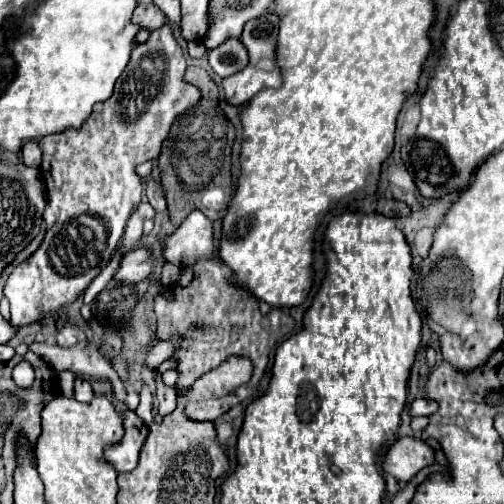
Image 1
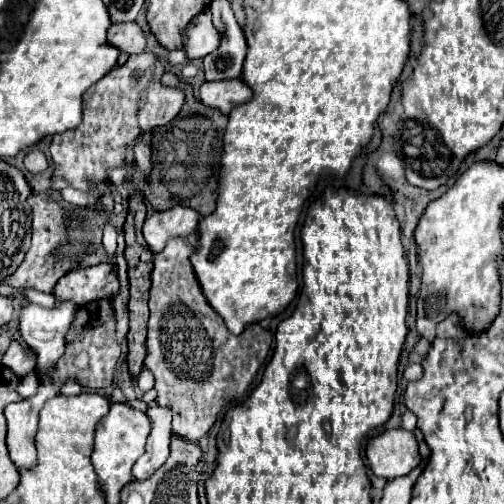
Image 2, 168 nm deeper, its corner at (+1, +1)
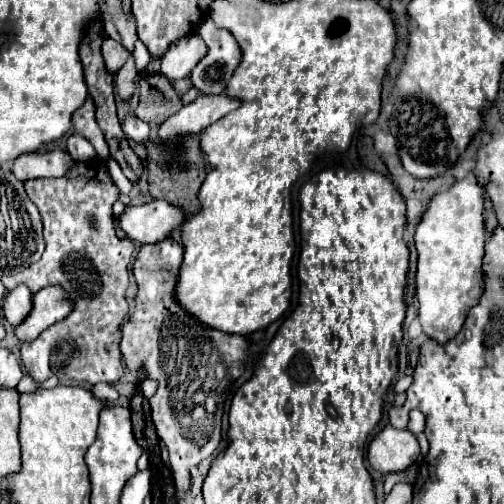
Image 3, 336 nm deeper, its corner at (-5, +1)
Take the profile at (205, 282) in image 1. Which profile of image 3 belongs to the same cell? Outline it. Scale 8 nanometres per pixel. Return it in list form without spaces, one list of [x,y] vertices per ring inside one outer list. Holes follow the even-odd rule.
[[[164,239],[154,245],[142,245],[134,261],[134,277],[138,283],[136,311],[122,329],[122,357],[136,375],[136,367],[144,367],[148,379],[158,381],[158,391],[150,399],[152,421],[156,433],[166,443],[170,467],[178,489],[186,491],[190,469],[208,457],[220,443],[220,421],[224,401],[232,383],[244,375],[250,339],[244,335],[228,335],[208,329],[196,321],[176,301],[176,281],[184,259],[182,243]]]

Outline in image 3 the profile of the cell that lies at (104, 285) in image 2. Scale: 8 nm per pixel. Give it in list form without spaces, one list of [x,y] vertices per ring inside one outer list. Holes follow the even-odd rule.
[[[48,285],[34,295],[34,307],[28,319],[16,327],[20,341],[34,341],[44,329],[72,313],[72,301],[60,285]]]

